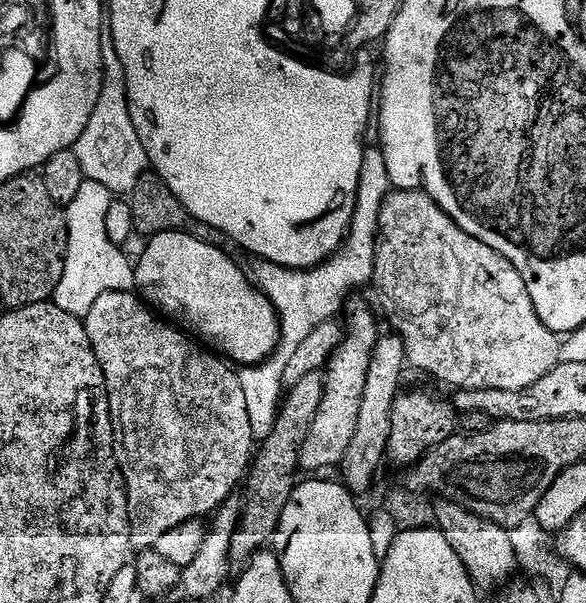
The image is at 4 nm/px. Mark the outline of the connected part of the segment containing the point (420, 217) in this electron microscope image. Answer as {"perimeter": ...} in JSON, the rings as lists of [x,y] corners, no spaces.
{"perimeter":[[[399,189],[390,191],[381,208],[379,215],[379,227],[381,232],[377,243],[377,254],[375,255],[375,271],[373,272],[372,284],[377,285],[377,293],[381,296],[381,305],[389,316],[389,321],[394,325],[396,336],[400,337],[405,344],[405,355],[410,366],[422,369],[430,373],[437,381],[445,385],[454,385],[454,390],[463,389],[498,389],[499,391],[519,391],[539,383],[543,375],[547,375],[561,361],[561,341],[558,334],[552,333],[539,319],[535,307],[531,303],[531,295],[527,295],[527,287],[511,267],[503,255],[496,253],[491,247],[487,247],[479,239],[467,235],[457,224],[444,213],[427,194],[416,189]]]}

